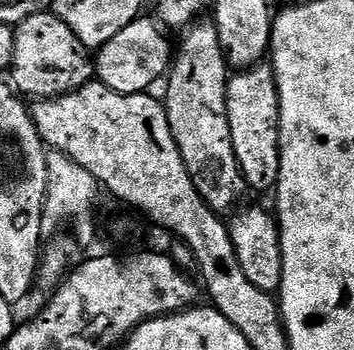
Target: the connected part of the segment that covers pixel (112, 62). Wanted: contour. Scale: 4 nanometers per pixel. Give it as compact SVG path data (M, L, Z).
M136 17L131 23L127 23L127 27L123 27L123 31L119 31L119 35L115 35L115 39L107 39L104 47L96 50L96 80L111 87L111 91L119 91L123 95L144 93L152 90L152 85L166 76L171 64L171 45L169 49L168 37L170 34L163 28L160 20L150 17Z

